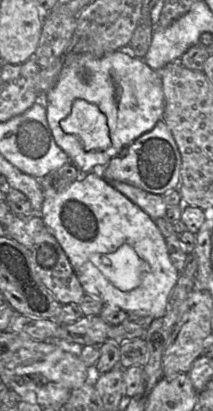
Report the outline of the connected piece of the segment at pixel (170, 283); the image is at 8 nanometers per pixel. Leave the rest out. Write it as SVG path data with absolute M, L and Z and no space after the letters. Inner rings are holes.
M91 172L81 174L76 181L74 181L65 190L56 194L55 196L45 197L39 215L43 220L44 226L50 230L50 232L53 234L53 236L56 238L56 240L66 253L86 294L94 296L97 299L101 300L104 305L119 307L121 310L124 310L128 314L150 316L153 319L164 316L169 294L175 286L180 272L171 263L165 243L165 238L161 234L158 227L155 225L154 220L139 206L129 200L125 195L117 191L104 178Z

